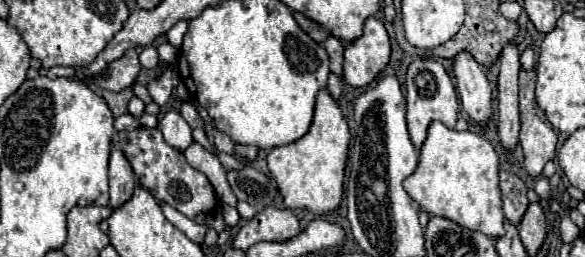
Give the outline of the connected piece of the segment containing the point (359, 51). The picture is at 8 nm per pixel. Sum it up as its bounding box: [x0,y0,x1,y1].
[342,17,390,87]

